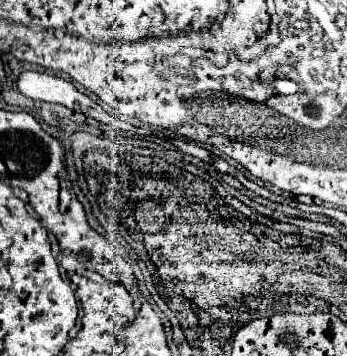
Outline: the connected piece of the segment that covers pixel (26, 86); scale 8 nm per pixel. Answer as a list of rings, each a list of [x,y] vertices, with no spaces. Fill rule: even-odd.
[[[22,72],[16,80],[18,90],[32,100],[42,100],[42,102],[54,102],[54,104],[62,104],[66,108],[72,108],[74,112],[82,112],[88,114],[96,120],[100,120],[102,124],[108,124],[112,128],[124,128],[124,124],[116,118],[112,118],[110,114],[106,114],[102,110],[102,106],[98,106],[92,98],[88,98],[86,94],[78,92],[74,88],[72,82],[52,76],[52,74],[44,74],[44,72]]]

